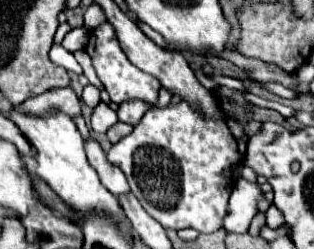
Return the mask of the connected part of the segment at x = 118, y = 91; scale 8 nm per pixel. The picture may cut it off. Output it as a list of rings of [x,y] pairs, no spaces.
[[[101,23],[99,27],[95,27],[91,31],[91,39],[85,47],[85,51],[89,53],[91,61],[93,61],[93,67],[97,71],[97,77],[101,79],[101,83],[105,85],[105,91],[109,93],[111,101],[115,103],[123,103],[123,101],[133,101],[133,99],[139,99],[139,101],[145,101],[149,105],[155,105],[157,103],[157,97],[159,97],[159,81],[149,75],[149,73],[143,73],[141,69],[133,67],[133,63],[129,63],[129,59],[125,57],[125,53],[121,51],[117,39],[115,39],[115,33],[111,29],[109,23]]]

